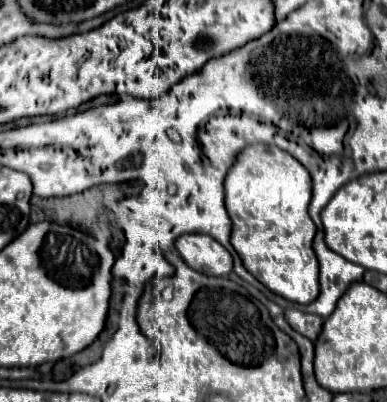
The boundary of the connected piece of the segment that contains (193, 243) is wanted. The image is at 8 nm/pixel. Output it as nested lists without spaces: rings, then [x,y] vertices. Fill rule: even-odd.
[[[184,234],[174,242],[178,254],[190,268],[208,276],[228,276],[232,272],[232,256],[214,238],[206,234]]]

